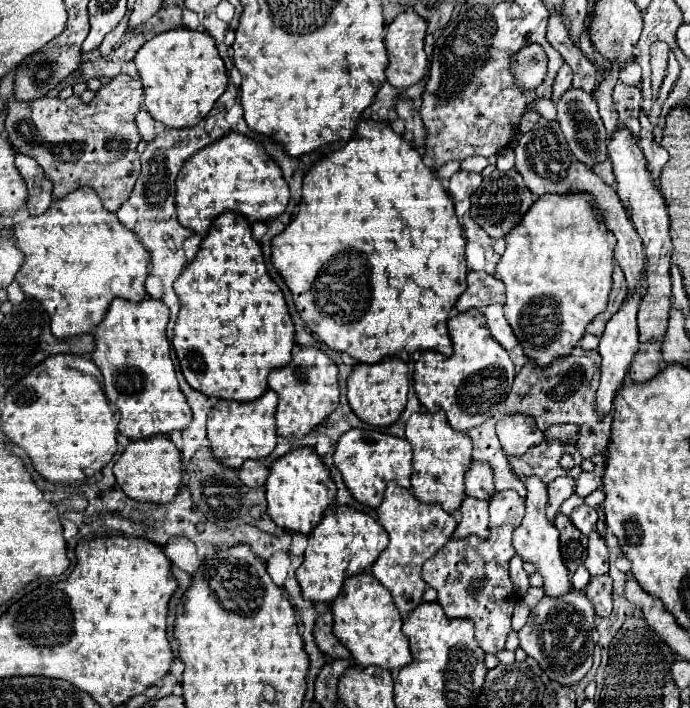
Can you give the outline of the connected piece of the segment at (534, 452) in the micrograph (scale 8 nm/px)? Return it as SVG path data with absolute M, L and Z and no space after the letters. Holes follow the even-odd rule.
M543 441L543 445L535 445L535 449L529 449L523 457L509 457L509 465L515 475L537 475L543 483L551 483L553 479L561 475L569 475L577 479L581 475L581 455L575 445L563 445L561 441ZM563 453L571 453L575 459L573 469L563 469L559 465L559 459Z

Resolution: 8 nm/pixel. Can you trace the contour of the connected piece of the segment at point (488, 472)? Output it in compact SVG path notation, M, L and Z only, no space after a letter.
M471 461L469 471L465 473L465 493L475 499L493 497L493 467L487 461Z

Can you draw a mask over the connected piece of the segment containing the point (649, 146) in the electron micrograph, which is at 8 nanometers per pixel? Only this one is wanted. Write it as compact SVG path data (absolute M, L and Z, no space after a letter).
M641 113L639 117L641 121L641 135L639 135L639 147L641 151L645 153L645 159L647 159L647 167L653 175L653 179L659 177L663 165L667 163L669 159L669 153L653 139L653 123L649 121L649 117L645 113Z

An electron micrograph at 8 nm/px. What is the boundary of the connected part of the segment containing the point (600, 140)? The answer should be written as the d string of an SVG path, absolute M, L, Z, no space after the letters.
M575 87L567 89L557 101L557 123L567 139L569 149L581 163L585 163L587 167L593 167L595 163L601 163L607 159L607 133L599 117L593 95L585 93L583 89L575 89Z

